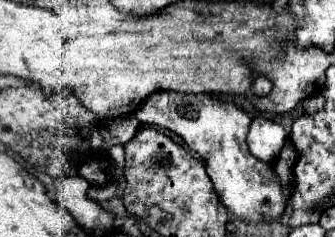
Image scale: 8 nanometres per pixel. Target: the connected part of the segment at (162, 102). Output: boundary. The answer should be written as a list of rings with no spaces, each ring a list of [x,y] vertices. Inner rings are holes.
[[[162,91],[160,95],[150,95],[140,105],[136,119],[140,123],[164,127],[180,135],[186,145],[206,161],[206,171],[230,215],[244,221],[272,221],[284,213],[278,175],[268,163],[258,161],[248,151],[246,133],[250,127],[250,117],[234,101],[222,101],[204,93],[182,95],[174,91]]]

